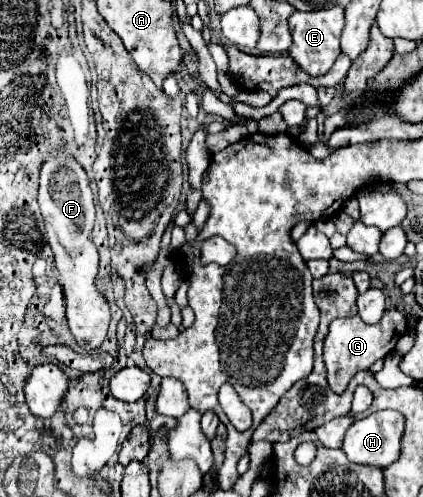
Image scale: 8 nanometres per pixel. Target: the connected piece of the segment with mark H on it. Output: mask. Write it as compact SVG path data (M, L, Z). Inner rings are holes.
M377 411L369 417L355 421L347 431L343 451L353 463L361 465L375 465L375 467L389 467L393 461L399 459L401 453L401 439L405 433L405 417L397 411Z

